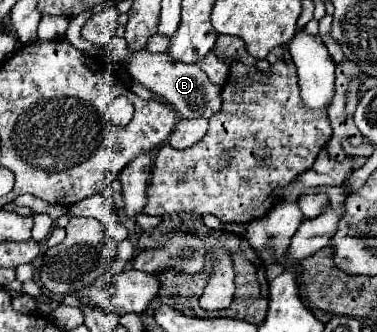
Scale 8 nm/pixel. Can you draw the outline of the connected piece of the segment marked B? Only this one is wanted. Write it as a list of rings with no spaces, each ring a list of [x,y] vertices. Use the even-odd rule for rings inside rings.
[[[113,36],[106,48],[113,62],[123,64],[133,80],[169,102],[183,118],[211,118],[217,110],[221,110],[221,88],[211,84],[197,64],[177,64],[167,54],[153,54],[145,48],[131,50],[125,38],[119,36]]]

